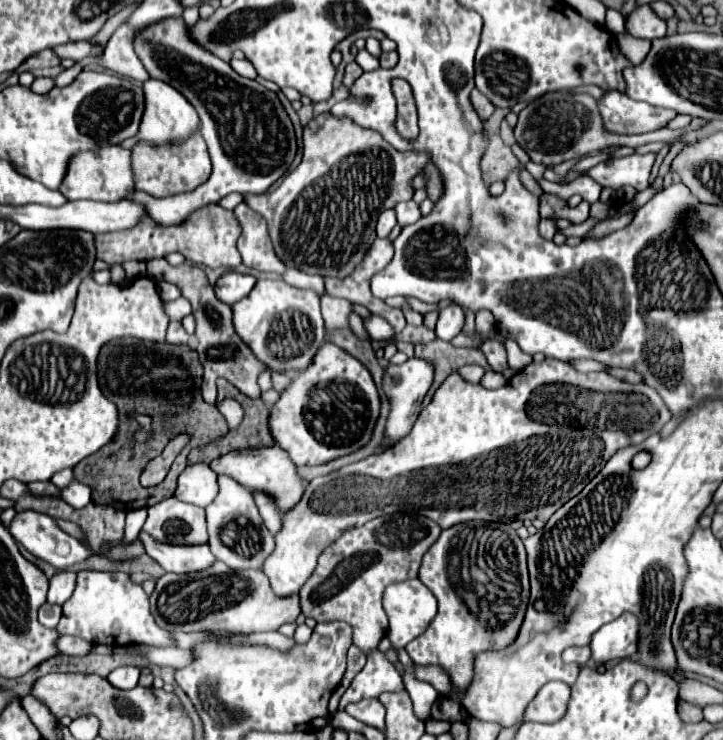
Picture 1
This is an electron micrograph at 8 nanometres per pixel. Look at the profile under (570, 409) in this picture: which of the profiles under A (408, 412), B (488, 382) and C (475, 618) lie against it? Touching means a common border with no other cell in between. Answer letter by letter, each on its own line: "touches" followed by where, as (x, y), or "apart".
A: touches (406, 435)
B: touches (493, 388)
C: touches (475, 520)

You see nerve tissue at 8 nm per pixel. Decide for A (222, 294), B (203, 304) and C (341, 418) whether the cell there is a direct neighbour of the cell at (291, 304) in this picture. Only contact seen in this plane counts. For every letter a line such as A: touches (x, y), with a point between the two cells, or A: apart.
A: touches (244, 297)
B: touches (246, 343)
C: touches (311, 359)

